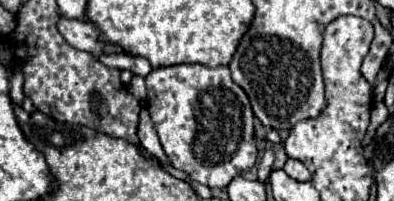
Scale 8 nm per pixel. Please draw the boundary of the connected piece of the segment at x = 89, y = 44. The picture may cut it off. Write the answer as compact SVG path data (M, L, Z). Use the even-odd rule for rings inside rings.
M59 16L57 28L59 28L61 36L67 40L67 44L71 44L77 50L85 50L85 52L91 52L91 54L113 54L113 52L121 52L119 46L99 42L97 40L97 30L89 22L71 20L71 18Z

